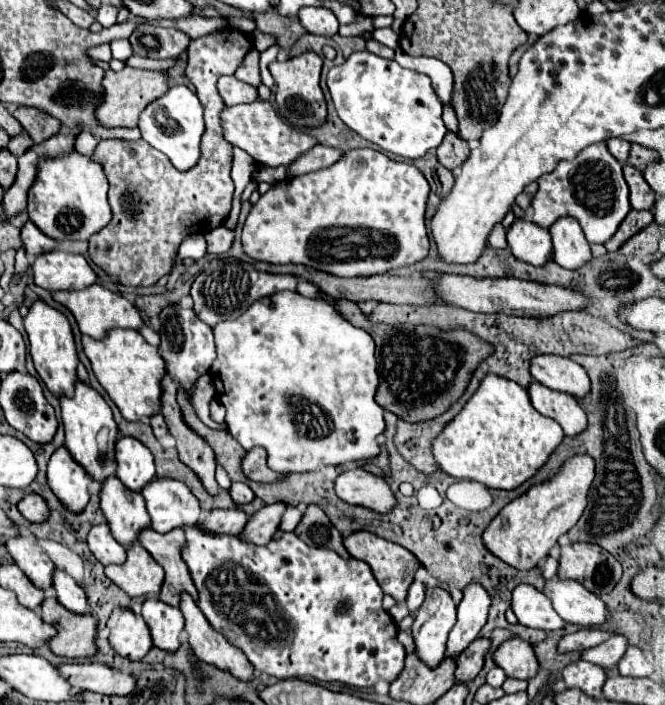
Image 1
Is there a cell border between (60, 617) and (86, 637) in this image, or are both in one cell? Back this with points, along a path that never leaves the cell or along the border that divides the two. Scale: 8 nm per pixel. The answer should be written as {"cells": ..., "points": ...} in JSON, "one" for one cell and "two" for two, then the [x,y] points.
{"cells":"one","points":[[72,633]]}

